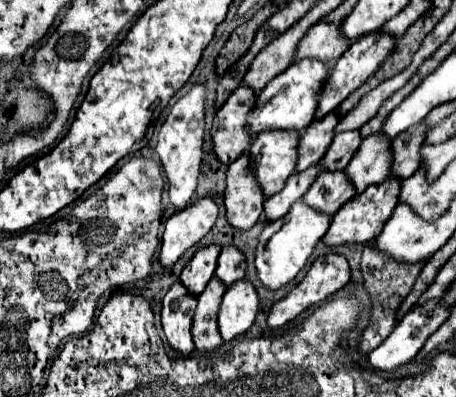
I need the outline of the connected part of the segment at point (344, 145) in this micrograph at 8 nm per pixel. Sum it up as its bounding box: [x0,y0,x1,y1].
[319,131,361,171]

